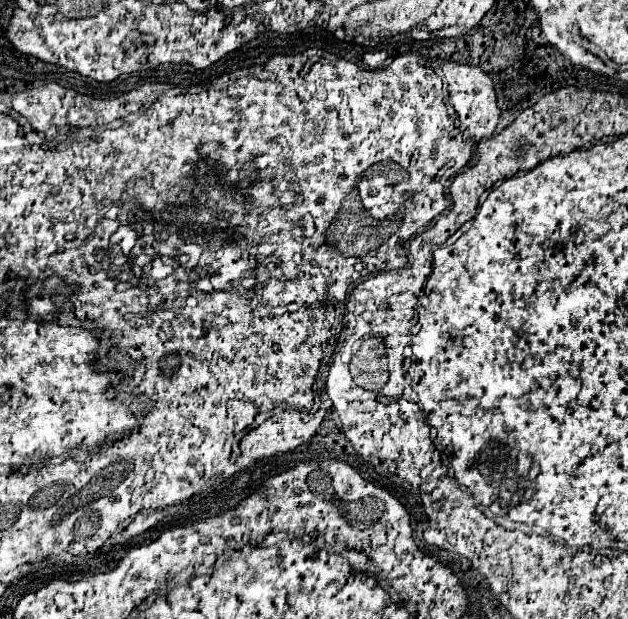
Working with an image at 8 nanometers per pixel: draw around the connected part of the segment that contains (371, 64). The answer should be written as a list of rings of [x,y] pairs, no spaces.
[[[384,49],[368,51],[368,53],[364,53],[364,57],[362,57],[362,61],[366,67],[370,69],[378,69],[380,68],[384,61],[387,59],[388,53]]]

